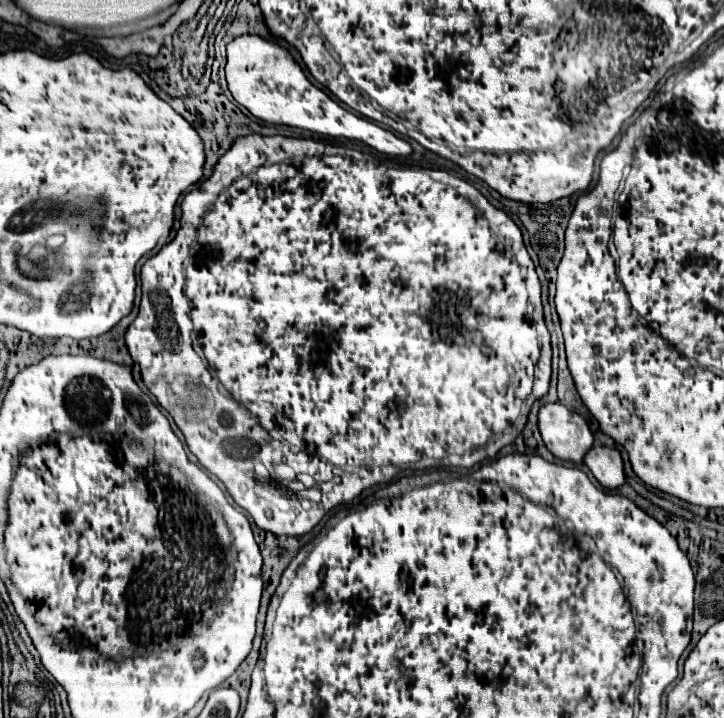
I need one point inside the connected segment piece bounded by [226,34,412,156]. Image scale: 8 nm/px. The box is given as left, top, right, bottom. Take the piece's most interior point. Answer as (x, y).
(263, 77)

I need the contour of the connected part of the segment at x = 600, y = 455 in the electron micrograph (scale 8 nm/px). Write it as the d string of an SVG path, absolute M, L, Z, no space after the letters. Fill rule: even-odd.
M596 444L586 456L584 464L590 468L594 478L608 490L620 488L624 484L624 464L622 454L616 448L606 448Z

